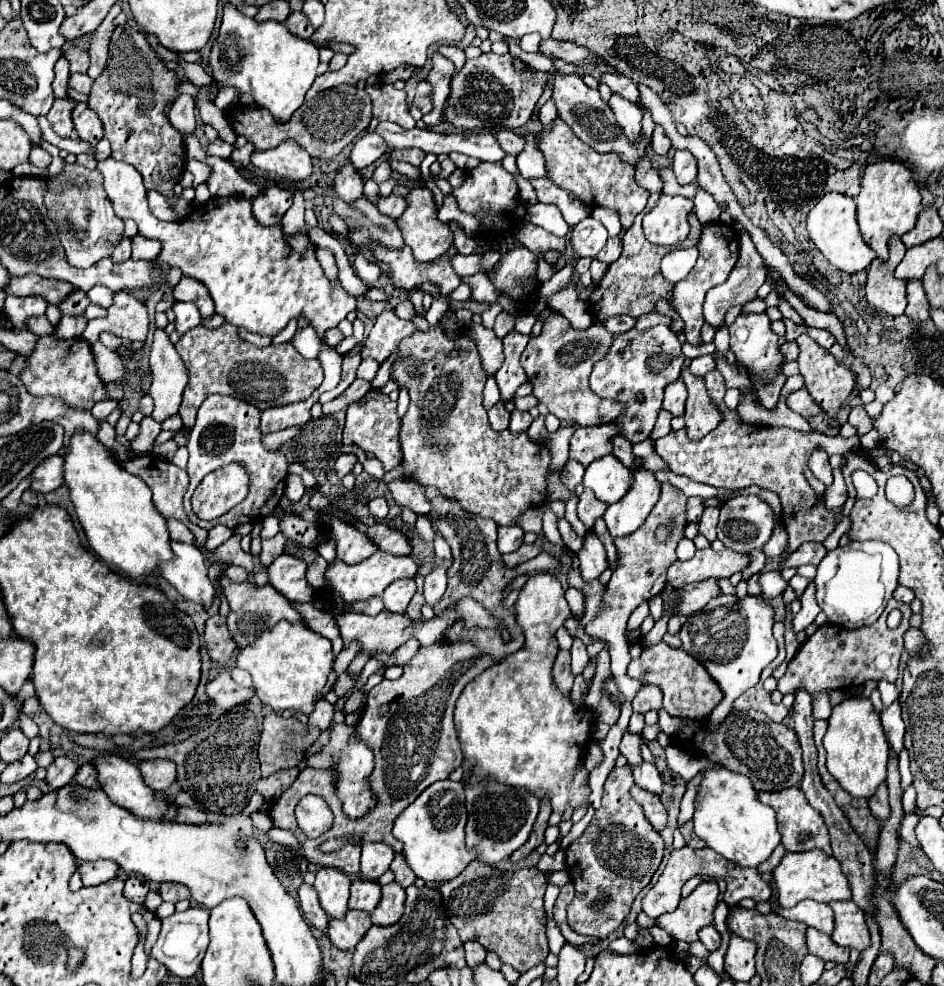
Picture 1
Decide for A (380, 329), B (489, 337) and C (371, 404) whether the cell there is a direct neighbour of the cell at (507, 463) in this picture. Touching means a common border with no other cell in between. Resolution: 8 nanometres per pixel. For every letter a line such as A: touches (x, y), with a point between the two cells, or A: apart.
A: touches (405, 337)
B: touches (477, 351)
C: touches (399, 447)

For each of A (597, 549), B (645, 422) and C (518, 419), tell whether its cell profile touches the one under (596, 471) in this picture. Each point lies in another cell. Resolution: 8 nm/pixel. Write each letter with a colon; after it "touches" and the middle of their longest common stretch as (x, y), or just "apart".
A: apart
B: apart
C: apart

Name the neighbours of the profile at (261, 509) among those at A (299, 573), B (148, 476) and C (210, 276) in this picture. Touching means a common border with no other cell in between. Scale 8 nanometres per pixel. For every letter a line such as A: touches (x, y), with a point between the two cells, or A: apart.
A: apart
B: touches (183, 506)
C: touches (259, 422)

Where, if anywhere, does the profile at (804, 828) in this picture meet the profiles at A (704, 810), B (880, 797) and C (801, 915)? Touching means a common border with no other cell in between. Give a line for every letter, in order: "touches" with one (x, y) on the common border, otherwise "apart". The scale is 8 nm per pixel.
A: touches (775, 817)
B: apart
C: apart

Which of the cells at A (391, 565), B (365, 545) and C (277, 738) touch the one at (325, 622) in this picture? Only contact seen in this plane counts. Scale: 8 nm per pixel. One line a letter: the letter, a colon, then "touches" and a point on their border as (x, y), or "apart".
A: touches (319, 609)
B: apart
C: apart

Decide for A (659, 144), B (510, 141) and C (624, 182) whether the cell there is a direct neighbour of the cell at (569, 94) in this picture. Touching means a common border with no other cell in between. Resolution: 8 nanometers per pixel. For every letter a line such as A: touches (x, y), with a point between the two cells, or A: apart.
A: touches (655, 151)
B: apart
C: touches (592, 147)

